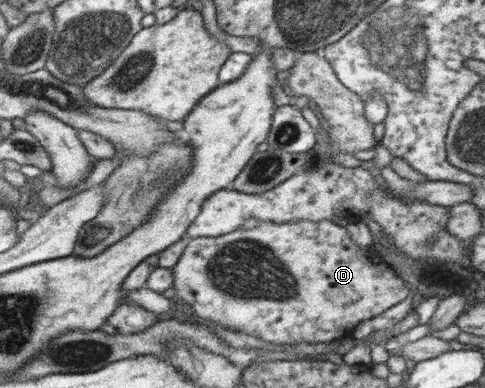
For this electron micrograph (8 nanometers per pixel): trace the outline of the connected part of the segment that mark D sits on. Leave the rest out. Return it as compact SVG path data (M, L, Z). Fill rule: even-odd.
M296 220L284 223L260 221L260 225L252 229L243 229L242 227L234 232L217 237L200 237L190 239L187 247L183 250L180 260L173 266L172 288L176 289L178 298L184 300L187 311L196 319L202 322L215 325L216 323L224 325L229 329L245 332L260 340L272 342L275 344L294 344L306 341L307 343L325 343L331 342L335 338L341 338L346 332L352 332L359 322L374 318L388 308L392 308L398 302L402 302L409 293L409 289L404 281L384 262L378 252L372 248L362 248L357 245L346 227L339 226L328 220L314 222L312 220Z

